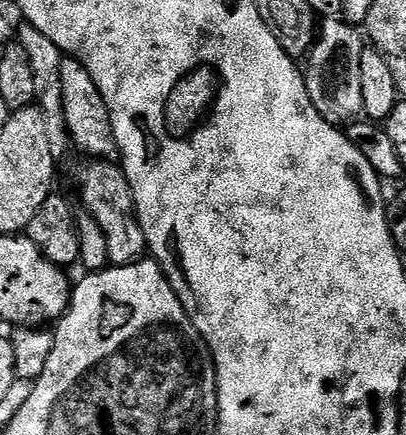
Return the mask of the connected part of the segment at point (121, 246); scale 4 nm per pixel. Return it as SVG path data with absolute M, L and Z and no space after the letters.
M93 159L77 171L77 187L81 190L81 203L84 210L103 229L103 237L107 241L109 263L122 267L128 263L136 263L146 254L147 248L143 229L137 220L135 201L131 193L131 185L127 181L125 171L113 161Z

